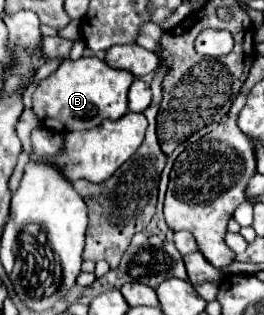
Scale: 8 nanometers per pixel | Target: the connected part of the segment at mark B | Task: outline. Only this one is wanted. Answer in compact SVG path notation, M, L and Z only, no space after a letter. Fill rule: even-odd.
M97 56L65 60L53 74L39 82L33 94L33 110L39 122L55 132L91 130L105 118L117 120L127 114L127 90L133 80L135 76L131 72L115 70Z

